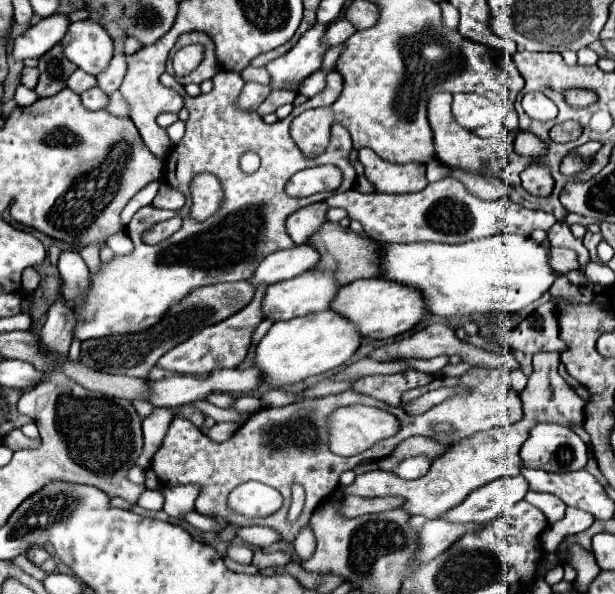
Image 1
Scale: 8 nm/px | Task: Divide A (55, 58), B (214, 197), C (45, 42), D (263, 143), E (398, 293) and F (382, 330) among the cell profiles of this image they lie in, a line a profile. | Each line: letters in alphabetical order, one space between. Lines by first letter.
A
B
C
D
E F

